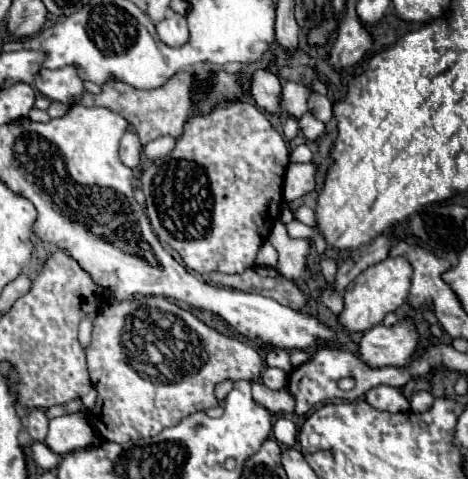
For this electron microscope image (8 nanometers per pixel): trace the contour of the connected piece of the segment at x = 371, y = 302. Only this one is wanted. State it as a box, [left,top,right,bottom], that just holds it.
[339,256,413,332]

